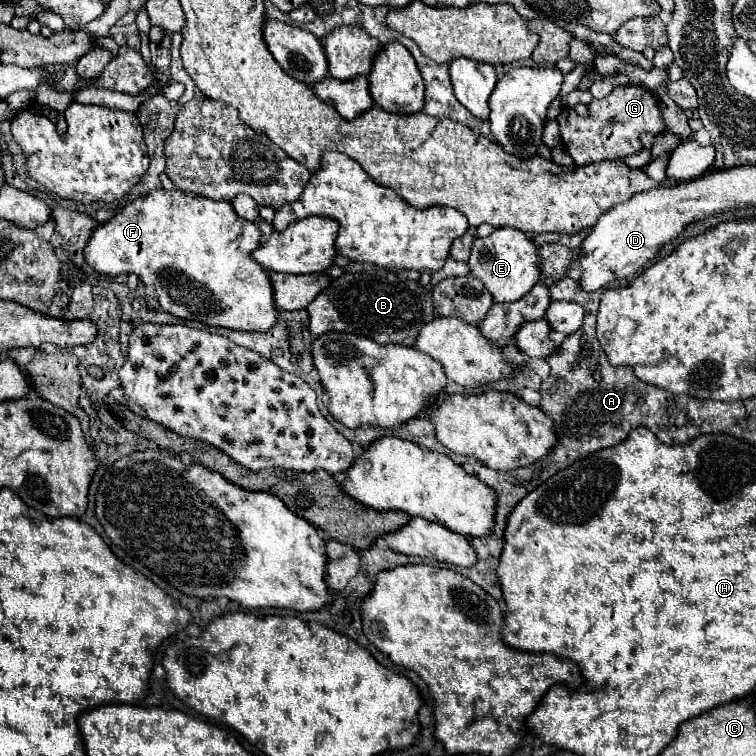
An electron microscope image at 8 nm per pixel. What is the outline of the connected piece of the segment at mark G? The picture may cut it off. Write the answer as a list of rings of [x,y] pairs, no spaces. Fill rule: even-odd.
[[[620,85],[608,97],[600,101],[592,101],[588,105],[590,117],[584,121],[576,117],[572,109],[562,109],[558,123],[562,129],[562,143],[566,151],[572,155],[576,165],[596,163],[606,157],[628,157],[642,151],[640,133],[654,133],[660,135],[666,131],[666,123],[660,113],[660,105],[652,91],[638,85]],[[614,119],[614,123],[610,123]]]

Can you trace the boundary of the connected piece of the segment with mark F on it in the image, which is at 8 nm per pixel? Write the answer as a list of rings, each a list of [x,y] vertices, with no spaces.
[[[156,189],[138,197],[116,211],[114,217],[100,223],[84,247],[84,259],[90,267],[104,275],[136,273],[144,285],[154,285],[164,311],[180,319],[202,321],[204,325],[220,325],[240,331],[268,331],[276,323],[276,307],[272,303],[272,285],[268,271],[252,261],[250,251],[260,243],[260,231],[254,223],[242,221],[228,201],[204,199],[184,191]]]

